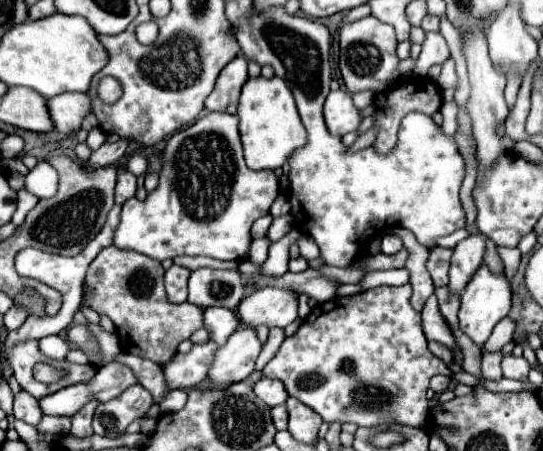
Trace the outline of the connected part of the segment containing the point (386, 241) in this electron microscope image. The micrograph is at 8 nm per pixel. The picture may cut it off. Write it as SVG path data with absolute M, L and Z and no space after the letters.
M383 236L383 244L381 244L383 254L397 254L397 250L401 248L403 248L403 242L399 236Z

